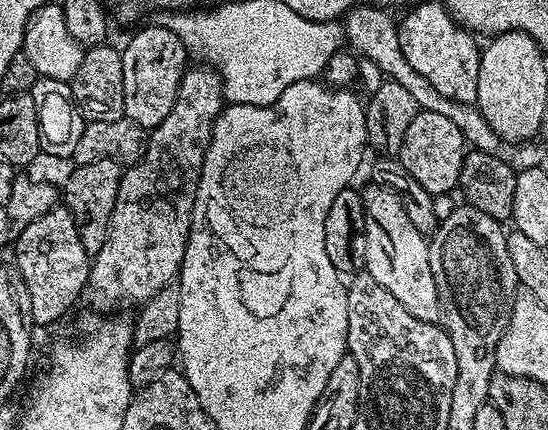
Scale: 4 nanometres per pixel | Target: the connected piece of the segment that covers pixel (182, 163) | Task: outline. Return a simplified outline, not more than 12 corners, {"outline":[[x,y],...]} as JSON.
{"outline":[[185,71],[120,177],[88,269],[94,309],[177,279],[203,158],[225,106]]}

